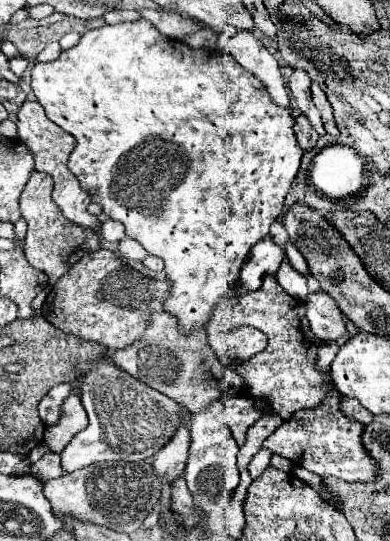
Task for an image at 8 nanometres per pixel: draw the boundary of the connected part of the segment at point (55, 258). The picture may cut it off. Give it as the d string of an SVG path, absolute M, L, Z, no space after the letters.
M33 171L33 175L29 177L29 181L19 197L19 209L21 209L21 217L27 223L27 237L25 237L27 261L35 269L41 269L43 273L47 273L49 283L57 283L69 271L71 265L75 265L83 255L101 249L101 245L99 245L99 235L95 231L83 229L83 227L71 223L69 219L65 219L61 209L53 203L51 191L53 191L51 175Z

